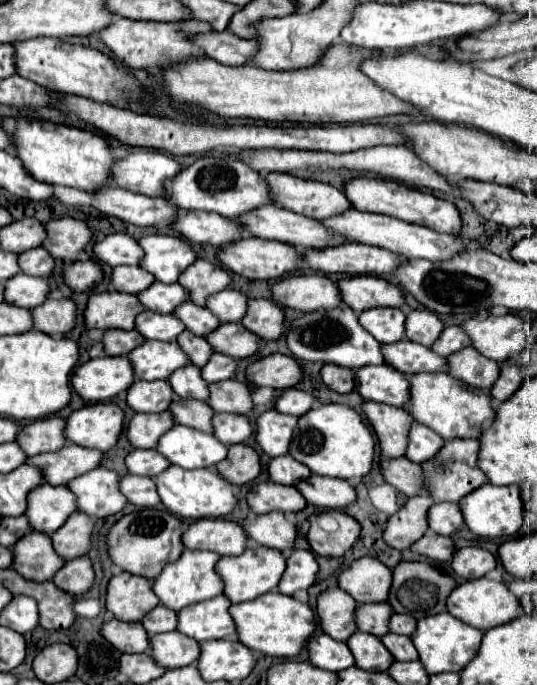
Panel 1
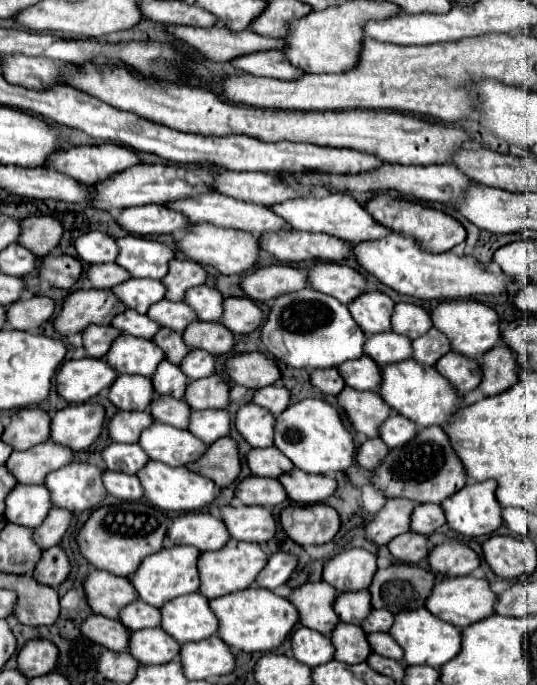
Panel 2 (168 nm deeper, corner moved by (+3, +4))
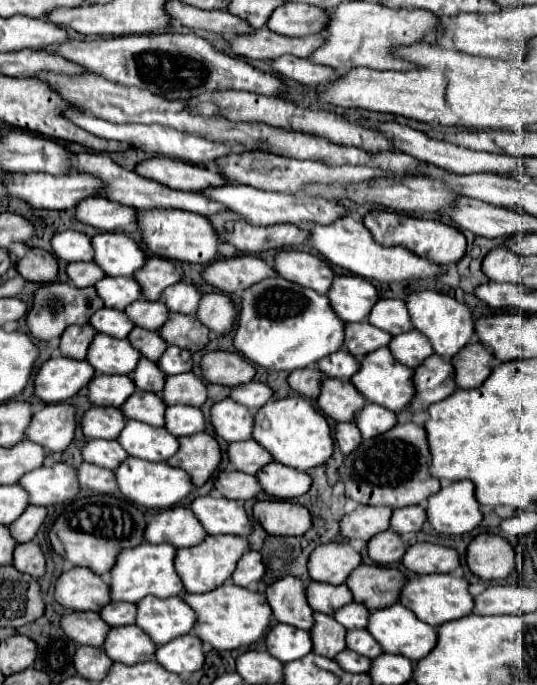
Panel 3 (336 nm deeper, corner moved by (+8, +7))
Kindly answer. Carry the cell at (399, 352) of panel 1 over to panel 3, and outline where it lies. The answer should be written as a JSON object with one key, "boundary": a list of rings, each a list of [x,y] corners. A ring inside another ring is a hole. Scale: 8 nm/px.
{"boundary":[[[356,323],[356,325],[348,325],[344,329],[346,337],[344,337],[344,347],[354,355],[354,357],[362,357],[366,353],[370,353],[372,349],[378,349],[382,345],[390,343],[390,335],[372,327],[370,323]]]}

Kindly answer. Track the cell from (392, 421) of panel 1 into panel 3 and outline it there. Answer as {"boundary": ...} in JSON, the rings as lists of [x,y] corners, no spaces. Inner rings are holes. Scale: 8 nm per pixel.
{"boundary":[[[324,377],[316,403],[324,415],[332,417],[334,421],[346,423],[354,421],[354,413],[364,407],[366,399],[356,391],[356,387],[350,381]]]}

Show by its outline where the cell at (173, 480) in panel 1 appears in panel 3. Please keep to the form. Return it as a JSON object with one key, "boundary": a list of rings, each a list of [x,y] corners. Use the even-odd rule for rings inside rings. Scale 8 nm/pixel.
{"boundary":[[[126,457],[126,461],[116,467],[114,475],[118,489],[126,499],[150,509],[168,509],[182,501],[194,487],[188,473],[184,473],[182,469],[170,467],[166,463],[148,463],[138,457]]]}

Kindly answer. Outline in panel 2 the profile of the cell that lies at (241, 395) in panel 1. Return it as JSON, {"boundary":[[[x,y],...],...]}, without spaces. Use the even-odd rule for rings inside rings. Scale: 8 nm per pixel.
{"boundary":[[[217,374],[193,380],[187,386],[185,402],[193,410],[205,410],[205,408],[227,408],[229,406],[229,384],[219,378]]]}

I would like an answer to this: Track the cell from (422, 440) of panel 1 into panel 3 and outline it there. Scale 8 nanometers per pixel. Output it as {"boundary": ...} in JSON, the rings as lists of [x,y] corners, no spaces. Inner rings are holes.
{"boundary":[[[366,403],[366,407],[356,413],[354,423],[362,433],[362,439],[370,439],[370,437],[376,437],[376,435],[392,429],[398,423],[398,419],[396,419],[396,413],[384,409],[376,403]]]}

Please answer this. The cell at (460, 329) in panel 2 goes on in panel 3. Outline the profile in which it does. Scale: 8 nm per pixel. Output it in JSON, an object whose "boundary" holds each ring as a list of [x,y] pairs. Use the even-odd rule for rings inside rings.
{"boundary":[[[428,289],[414,291],[406,297],[406,307],[414,329],[418,329],[422,335],[428,337],[434,353],[440,355],[442,359],[452,359],[474,335],[474,319],[470,309],[448,295],[442,295],[438,291],[428,291]]]}

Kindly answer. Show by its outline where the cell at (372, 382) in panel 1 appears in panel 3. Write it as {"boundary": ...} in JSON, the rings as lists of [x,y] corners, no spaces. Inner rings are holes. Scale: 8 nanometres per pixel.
{"boundary":[[[338,349],[336,353],[332,353],[332,357],[324,357],[324,361],[318,361],[316,367],[328,377],[348,379],[348,377],[352,377],[356,373],[360,363],[358,363],[356,357],[352,357],[348,353],[348,349]]]}

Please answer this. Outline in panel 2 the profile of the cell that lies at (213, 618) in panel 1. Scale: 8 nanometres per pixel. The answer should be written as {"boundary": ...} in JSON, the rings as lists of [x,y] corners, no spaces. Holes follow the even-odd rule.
{"boundary":[[[201,592],[171,600],[161,608],[161,616],[161,628],[179,644],[205,640],[219,628],[219,620],[209,608],[209,600],[201,596]]]}

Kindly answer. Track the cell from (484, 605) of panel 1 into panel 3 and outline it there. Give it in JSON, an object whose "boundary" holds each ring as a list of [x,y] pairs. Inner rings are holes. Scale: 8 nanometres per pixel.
{"boundary":[[[420,575],[408,579],[404,589],[400,591],[398,603],[408,607],[420,621],[432,627],[440,627],[446,621],[470,615],[474,607],[474,599],[468,593],[468,581],[464,577],[452,577],[452,575]]]}

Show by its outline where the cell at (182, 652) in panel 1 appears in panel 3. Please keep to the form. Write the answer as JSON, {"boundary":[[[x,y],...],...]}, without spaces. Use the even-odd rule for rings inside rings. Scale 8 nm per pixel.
{"boundary":[[[136,625],[110,627],[108,637],[104,641],[104,653],[108,653],[112,661],[118,661],[124,665],[150,661],[154,659],[154,651],[156,651],[156,645],[152,643],[152,639]]]}

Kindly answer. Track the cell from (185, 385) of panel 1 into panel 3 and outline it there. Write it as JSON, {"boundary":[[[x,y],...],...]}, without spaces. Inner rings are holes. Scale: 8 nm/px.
{"boundary":[[[140,357],[136,369],[132,371],[132,381],[136,383],[136,387],[140,391],[150,391],[150,393],[160,395],[164,389],[164,379],[166,379],[166,375],[160,373],[158,365],[148,361],[146,357]]]}

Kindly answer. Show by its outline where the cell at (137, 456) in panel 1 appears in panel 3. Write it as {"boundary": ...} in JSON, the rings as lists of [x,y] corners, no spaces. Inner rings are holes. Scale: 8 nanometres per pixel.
{"boundary":[[[90,439],[82,447],[82,459],[86,463],[106,467],[106,469],[116,469],[120,461],[124,461],[128,453],[122,449],[118,441],[104,441],[104,439]]]}

